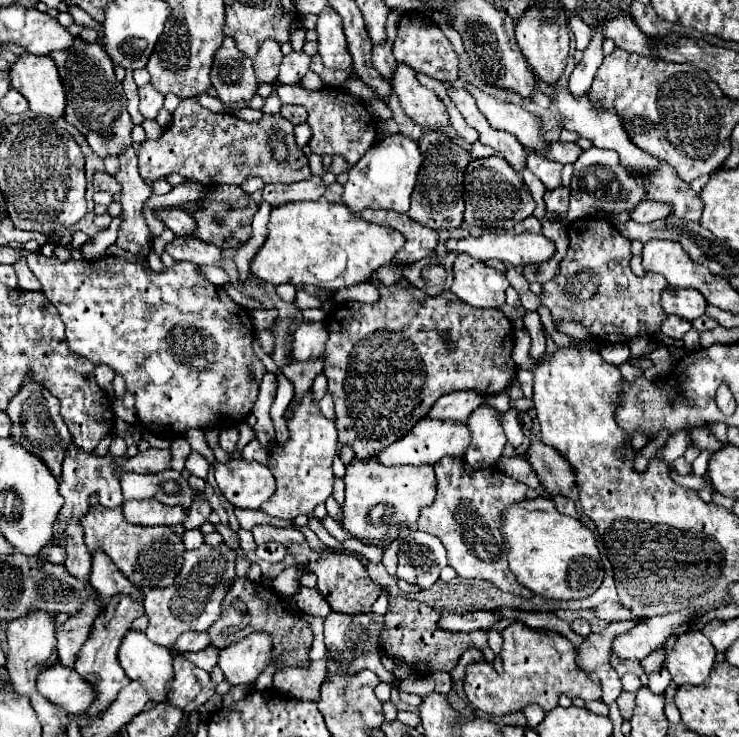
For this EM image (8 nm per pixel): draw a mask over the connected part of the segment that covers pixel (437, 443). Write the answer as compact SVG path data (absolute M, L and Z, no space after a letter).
M420 420L408 434L398 438L388 448L382 448L380 452L374 452L368 460L378 460L382 466L394 466L394 464L436 464L442 456L462 456L464 448L468 446L468 428L466 424L456 422L436 422L436 420Z

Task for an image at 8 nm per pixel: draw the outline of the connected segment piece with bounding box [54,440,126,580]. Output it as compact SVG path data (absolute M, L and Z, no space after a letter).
M112 440L108 454L98 456L94 452L86 452L84 448L78 448L74 442L66 448L66 458L62 464L62 480L60 480L60 494L64 496L64 506L60 510L60 516L54 524L54 536L62 536L64 542L64 550L68 554L68 560L64 562L68 572L72 572L76 578L80 580L88 580L90 576L90 552L84 544L84 534L80 528L80 516L84 516L84 512L90 506L90 496L98 494L100 504L106 508L116 508L122 506L124 498L122 498L122 490L120 490L120 482L116 480L116 458L122 458L126 454L126 444L124 440Z

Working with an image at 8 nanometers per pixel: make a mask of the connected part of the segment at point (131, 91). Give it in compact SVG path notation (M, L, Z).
M126 70L126 78L124 78L122 86L124 86L126 96L128 96L128 112L130 112L130 116L132 116L132 122L134 122L136 126L140 126L140 124L144 122L144 118L140 116L140 110L138 110L138 86L136 86L130 70Z

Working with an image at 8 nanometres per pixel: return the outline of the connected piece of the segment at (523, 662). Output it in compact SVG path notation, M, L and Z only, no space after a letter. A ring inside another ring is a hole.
M512 622L502 630L504 646L502 646L502 662L504 672L498 674L492 666L468 666L464 678L464 690L470 704L484 714L512 714L520 712L528 704L536 702L546 712L558 706L558 696L566 694L570 698L582 700L600 700L602 686L594 682L588 672L578 668L578 648L562 634L544 630L544 628L528 628L522 622Z

